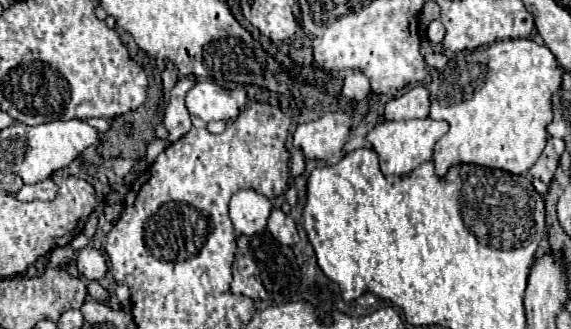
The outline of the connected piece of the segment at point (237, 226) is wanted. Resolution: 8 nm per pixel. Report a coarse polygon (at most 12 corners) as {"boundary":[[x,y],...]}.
{"boundary":[[254,190],[230,200],[236,234],[266,228],[272,204]]}

